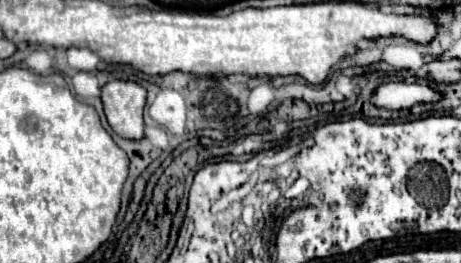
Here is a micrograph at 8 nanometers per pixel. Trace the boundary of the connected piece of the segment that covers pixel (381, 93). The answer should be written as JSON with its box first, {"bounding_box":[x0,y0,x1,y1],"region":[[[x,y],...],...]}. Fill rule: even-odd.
{"bounding_box":[370,81,442,109],"region":[[[392,81],[380,85],[372,97],[370,103],[382,109],[408,109],[418,103],[436,103],[442,99],[442,93],[432,89],[428,83],[404,83],[404,81]]]}

